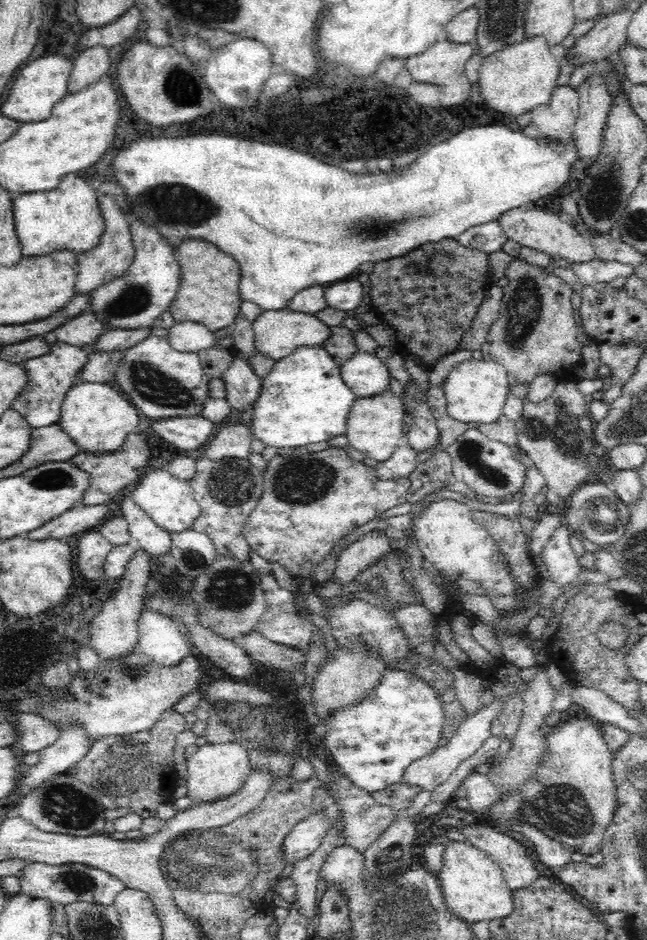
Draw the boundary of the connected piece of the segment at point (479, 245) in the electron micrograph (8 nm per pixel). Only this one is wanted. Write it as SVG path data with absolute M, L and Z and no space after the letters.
M498 221L488 222L472 226L457 236L457 241L466 247L470 247L486 254L502 251L506 235Z

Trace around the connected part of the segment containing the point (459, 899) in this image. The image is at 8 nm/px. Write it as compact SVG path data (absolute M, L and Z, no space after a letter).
M450 841L444 849L443 865L436 875L445 906L469 924L480 920L503 919L513 912L512 889L508 888L500 865L472 843Z

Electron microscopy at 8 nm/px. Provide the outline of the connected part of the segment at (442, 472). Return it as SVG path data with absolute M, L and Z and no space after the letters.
M442 449L433 453L428 460L418 463L407 477L410 479L410 486L406 493L406 502L410 505L422 500L426 494L437 488L460 492L475 499L475 492L455 477L450 454Z

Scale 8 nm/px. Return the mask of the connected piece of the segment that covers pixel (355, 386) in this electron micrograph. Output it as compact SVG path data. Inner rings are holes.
M358 349L340 365L342 380L356 399L390 391L389 380L392 376L375 354Z

